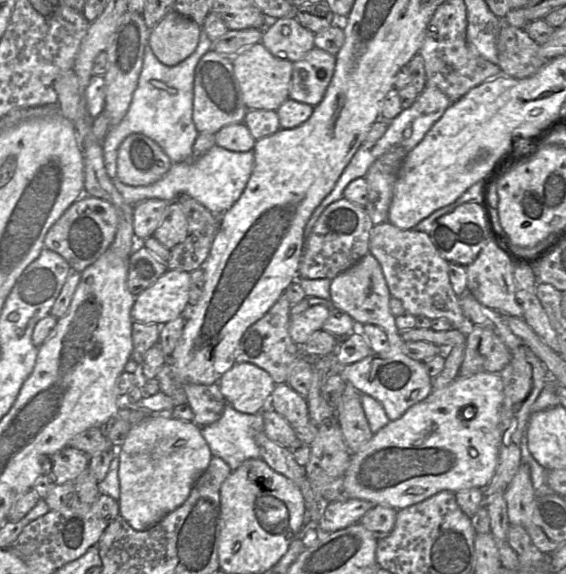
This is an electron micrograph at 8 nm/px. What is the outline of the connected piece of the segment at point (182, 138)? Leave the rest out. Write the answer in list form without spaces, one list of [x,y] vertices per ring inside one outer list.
[[[201,28],[195,51],[175,66],[161,63],[147,45],[137,87],[126,115],[116,126],[111,126],[102,142],[104,165],[111,179],[117,177],[117,155],[120,144],[133,133],[143,134],[154,140],[172,163],[191,159],[192,147],[198,136],[193,122],[193,87],[195,68],[201,57],[211,50],[212,41]]]

